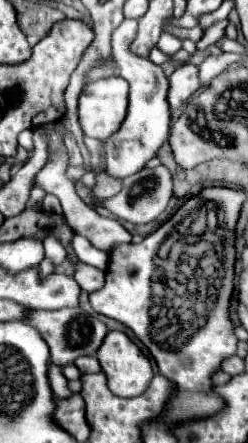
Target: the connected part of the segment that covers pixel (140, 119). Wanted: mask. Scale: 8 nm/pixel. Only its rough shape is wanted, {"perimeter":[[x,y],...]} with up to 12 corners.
{"perimeter":[[137,20],[111,36],[129,110],[105,140],[107,176],[137,174],[167,140],[169,80],[131,50]]}

